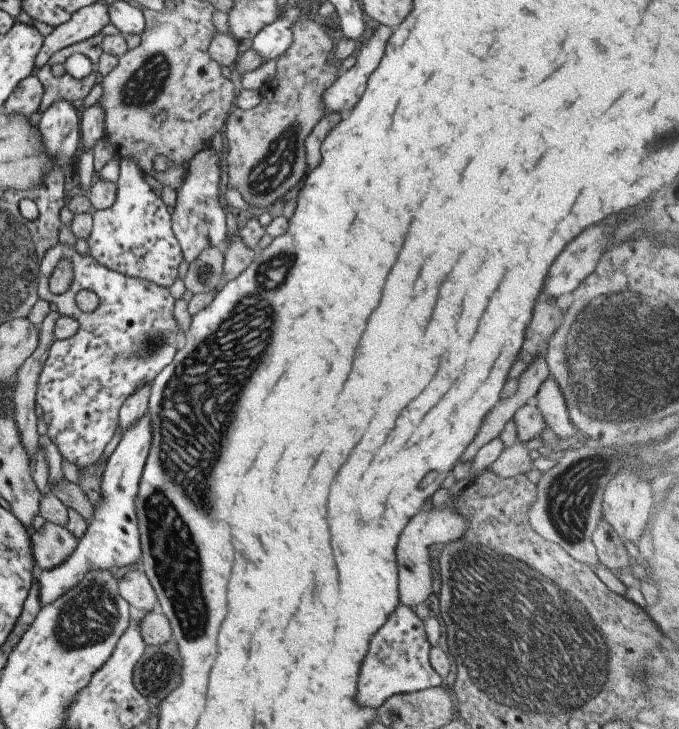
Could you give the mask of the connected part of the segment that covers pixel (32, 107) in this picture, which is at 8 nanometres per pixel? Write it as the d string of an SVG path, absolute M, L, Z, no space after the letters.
M35 73L21 80L21 83L10 94L8 100L3 104L8 114L22 114L32 116L40 110L44 87Z

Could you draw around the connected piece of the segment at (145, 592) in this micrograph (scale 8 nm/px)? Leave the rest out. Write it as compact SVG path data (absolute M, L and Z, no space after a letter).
M142 568L126 573L118 584L118 592L136 610L149 612L159 607L156 592Z

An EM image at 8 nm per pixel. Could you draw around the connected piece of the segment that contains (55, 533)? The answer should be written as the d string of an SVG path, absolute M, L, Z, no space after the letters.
M46 521L41 528L32 531L31 542L36 565L42 570L52 570L52 568L56 568L58 564L62 564L62 562L76 550L79 540L76 540L74 534L72 534L70 530L66 530L65 526Z

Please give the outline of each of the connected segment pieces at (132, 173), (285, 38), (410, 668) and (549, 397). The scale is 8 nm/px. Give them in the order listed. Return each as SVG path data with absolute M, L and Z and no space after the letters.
M124 156L119 160L119 178L117 181L117 198L108 210L97 210L93 215L93 227L88 237L88 250L102 266L110 270L148 280L162 288L170 288L178 278L178 266L183 260L180 242L171 226L171 215L158 193L145 182L144 172L138 166L138 160Z
M279 17L256 34L252 40L251 50L255 51L264 63L284 55L293 42L292 26L289 18L286 20Z
M398 606L370 642L362 662L362 672L358 676L358 692L354 702L362 708L377 709L388 697L440 686L443 678L438 676L430 664L431 647L426 638L424 620L410 606Z
M550 375L537 392L538 410L545 424L552 428L560 440L575 439L576 426L569 417L569 406L556 380Z

